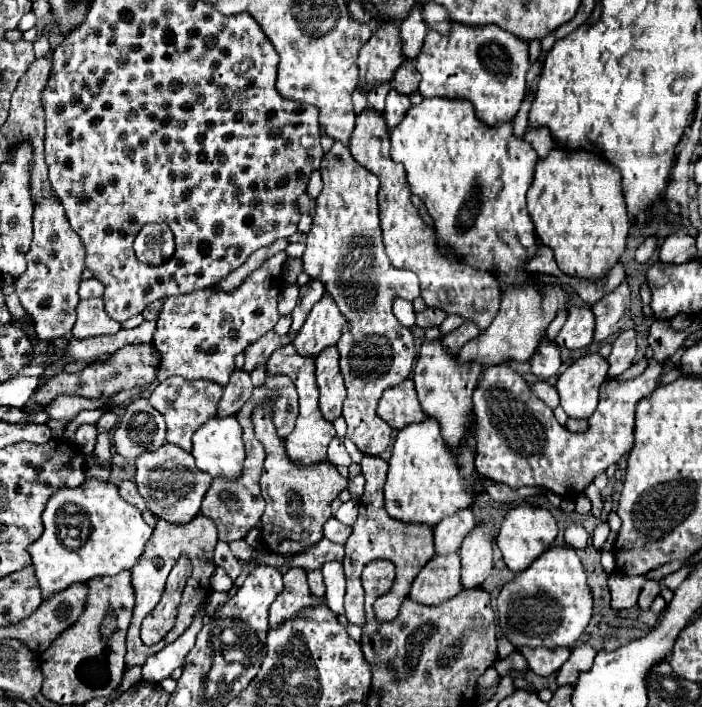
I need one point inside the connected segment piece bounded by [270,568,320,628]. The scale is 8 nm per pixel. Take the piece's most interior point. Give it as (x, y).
(296, 595)

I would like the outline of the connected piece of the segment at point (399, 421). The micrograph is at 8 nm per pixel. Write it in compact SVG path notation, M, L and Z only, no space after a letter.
M406 378L406 382L392 386L382 394L378 416L382 416L382 420L386 420L396 430L402 430L412 422L422 422L426 418L424 410L420 408L412 378Z

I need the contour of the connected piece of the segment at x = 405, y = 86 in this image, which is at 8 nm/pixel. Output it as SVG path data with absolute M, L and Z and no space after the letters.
M404 60L402 66L398 66L394 80L392 80L392 88L396 88L402 94L412 94L414 90L418 90L418 70L414 66L414 60Z

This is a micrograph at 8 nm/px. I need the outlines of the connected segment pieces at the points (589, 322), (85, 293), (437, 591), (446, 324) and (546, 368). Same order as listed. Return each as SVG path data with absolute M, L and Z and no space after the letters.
M570 306L568 308L568 320L562 326L560 334L556 336L558 346L566 346L570 350L586 348L592 342L596 318L588 306Z
M88 278L80 282L80 300L90 300L90 298L102 298L104 286L96 278Z
M460 554L434 556L414 578L410 598L420 604L440 604L462 590Z
M448 314L448 316L446 316L446 320L440 324L440 332L442 332L442 334L448 334L448 332L456 330L458 326L462 326L462 324L464 324L464 318L462 318L462 316Z
M542 342L532 356L532 374L546 380L560 368L560 352L554 342Z

